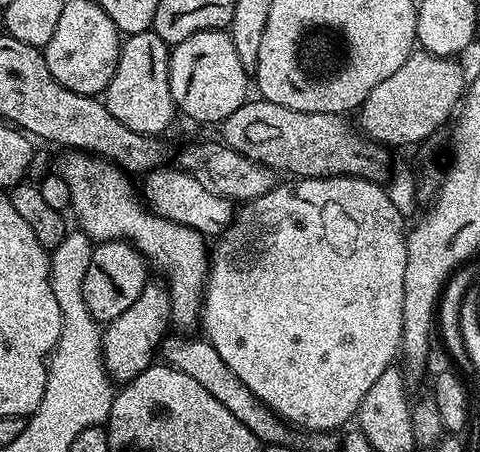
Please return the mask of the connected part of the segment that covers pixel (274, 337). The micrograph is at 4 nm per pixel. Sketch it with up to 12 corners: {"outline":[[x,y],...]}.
{"outline":[[367,178],[246,203],[201,330],[335,432],[403,344],[407,235]]}

